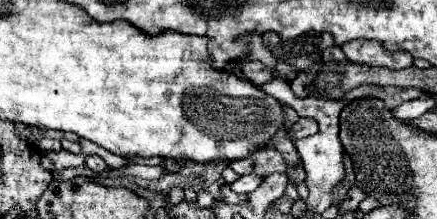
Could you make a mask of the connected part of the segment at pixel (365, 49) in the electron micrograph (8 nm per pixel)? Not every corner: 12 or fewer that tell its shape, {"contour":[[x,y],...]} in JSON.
{"contour":[[378,40],[340,46],[350,62],[408,68],[408,52],[390,52]]}

